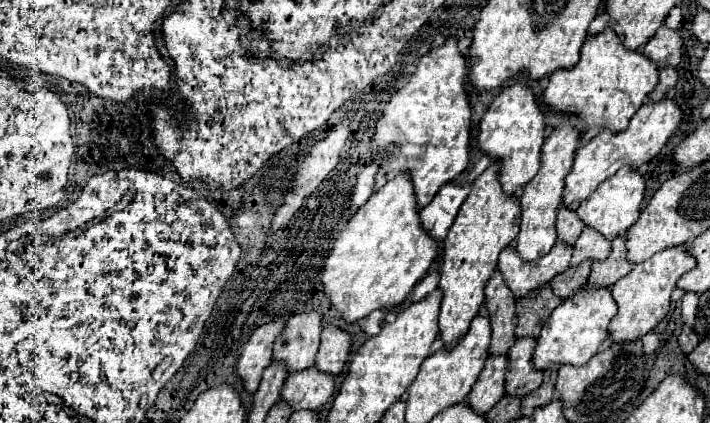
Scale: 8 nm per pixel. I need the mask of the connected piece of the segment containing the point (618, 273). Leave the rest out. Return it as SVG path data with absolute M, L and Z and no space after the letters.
M621 236L613 242L613 250L611 250L609 258L605 262L593 264L587 282L593 284L591 290L611 288L619 278L629 274L631 268L633 266L629 266L629 262L625 262L625 236Z

